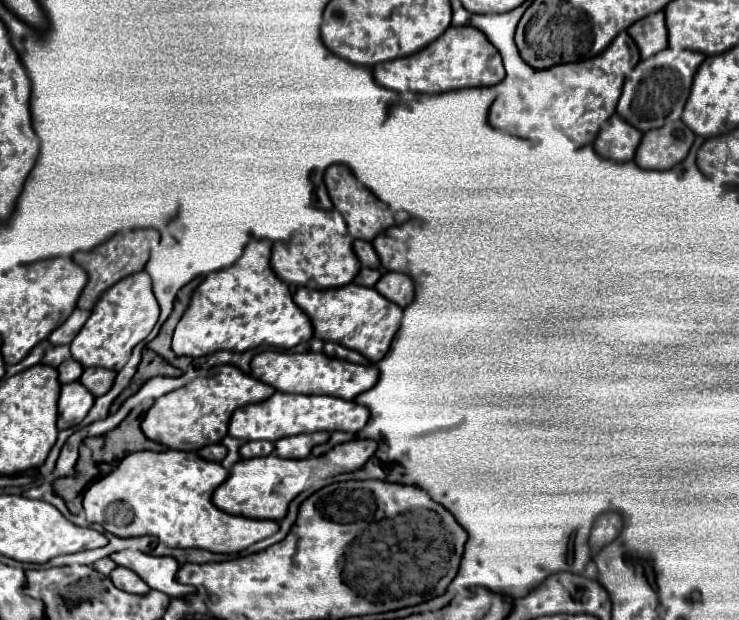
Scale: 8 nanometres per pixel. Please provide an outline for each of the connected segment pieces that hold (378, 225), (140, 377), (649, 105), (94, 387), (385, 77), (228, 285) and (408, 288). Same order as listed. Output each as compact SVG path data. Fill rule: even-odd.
M331 165L325 171L325 185L327 185L329 197L331 197L333 205L335 205L335 209L345 217L349 235L353 239L373 241L373 237L377 237L379 233L383 233L385 229L389 229L389 227L395 225L393 211L383 201L379 201L365 185L361 185L355 179L355 175L349 171L349 167L345 167L345 165Z
M145 349L143 351L143 359L137 367L137 373L131 381L131 389L137 391L145 381L149 381L151 377L157 377L157 375L165 375L165 377L179 377L181 375L181 369L169 365L163 357L159 357L157 353Z
M665 49L645 61L639 61L639 65L633 69L633 73L625 79L623 93L621 93L621 99L617 105L619 117L643 133L681 119L685 101L691 91L693 77L695 77L699 65L703 63L703 59L705 59L703 53L693 53L693 51L673 53L673 51Z
M91 367L91 369L85 369L85 371L83 371L83 375L81 375L79 381L89 389L91 395L101 397L101 395L105 395L105 393L111 389L115 375L117 375L117 373L111 371L111 369Z
M449 27L437 41L415 55L373 67L375 81L391 91L403 93L445 93L467 87L491 87L503 81L505 69L499 51L475 27Z
M269 239L251 241L231 267L205 277L173 333L173 351L177 355L203 357L221 349L241 353L255 347L291 349L313 337L309 317L297 309L289 287L269 265L271 247Z
M389 271L381 277L381 281L377 281L375 289L389 301L397 303L399 307L407 307L413 301L413 281L409 275L405 273L395 273Z

